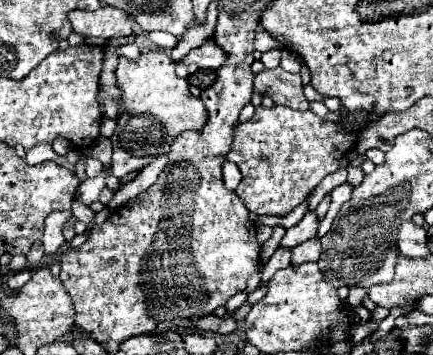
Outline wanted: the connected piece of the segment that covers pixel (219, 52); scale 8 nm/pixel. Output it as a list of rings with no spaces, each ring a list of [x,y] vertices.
[[[209,39],[201,47],[191,49],[181,61],[185,65],[195,63],[195,65],[199,65],[199,69],[219,69],[223,65],[223,61],[227,61],[227,53],[213,39]]]

